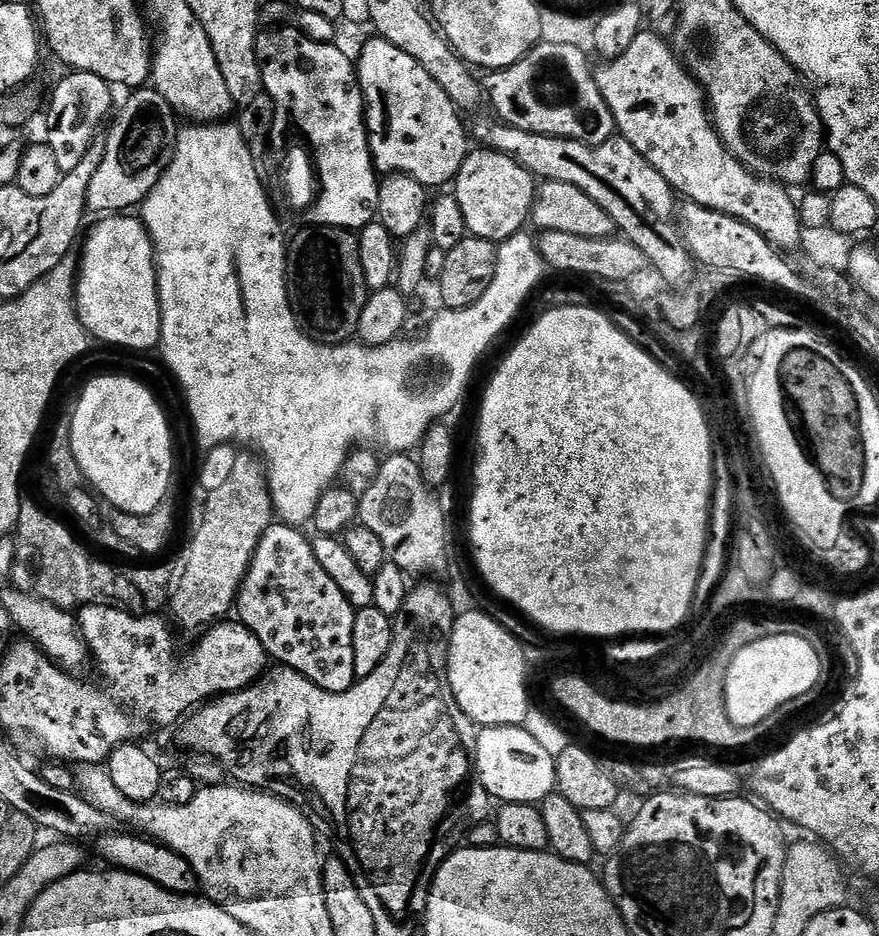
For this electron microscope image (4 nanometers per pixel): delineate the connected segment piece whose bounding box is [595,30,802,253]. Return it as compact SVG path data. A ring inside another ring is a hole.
M640 31L626 54L622 54L617 60L607 61L603 65L604 69L595 73L596 85L600 87L602 98L606 98L614 114L619 135L629 140L634 150L645 156L650 166L659 170L662 178L666 178L666 182L672 185L685 201L701 204L722 214L730 214L730 218L738 218L746 222L746 226L754 226L754 230L764 235L777 250L783 250L785 253L794 250L796 252L800 248L802 225L797 201L794 196L792 200L791 194L788 193L791 191L783 184L749 172L742 166L742 162L738 162L729 154L716 133L716 127L712 125L703 88L684 67L673 45L648 31Z

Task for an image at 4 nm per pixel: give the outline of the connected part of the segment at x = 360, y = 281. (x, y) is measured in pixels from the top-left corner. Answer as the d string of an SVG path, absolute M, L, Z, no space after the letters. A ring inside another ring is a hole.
M304 226L288 244L288 301L292 303L292 313L301 328L319 344L346 344L356 336L362 306L366 306L370 295L358 258L356 237L357 233L347 228Z

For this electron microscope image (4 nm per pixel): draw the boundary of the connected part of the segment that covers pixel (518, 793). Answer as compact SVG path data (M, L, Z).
M498 725L496 727L481 727L476 737L476 770L480 784L488 791L489 797L497 801L509 804L510 802L522 802L523 804L539 805L547 796L557 791L556 784L556 757L546 752L545 747L532 738L521 727L510 725Z

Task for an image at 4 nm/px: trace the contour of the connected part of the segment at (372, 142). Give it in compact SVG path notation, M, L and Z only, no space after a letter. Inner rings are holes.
M371 38L360 52L360 60L355 61L356 76L360 79L360 89L364 95L364 123L368 125L368 145L372 151L372 163L380 174L399 174L414 178L425 188L435 190L443 184L451 185L462 162L466 162L470 151L470 132L460 119L462 113L456 103L410 58L402 54L398 46L379 38Z

